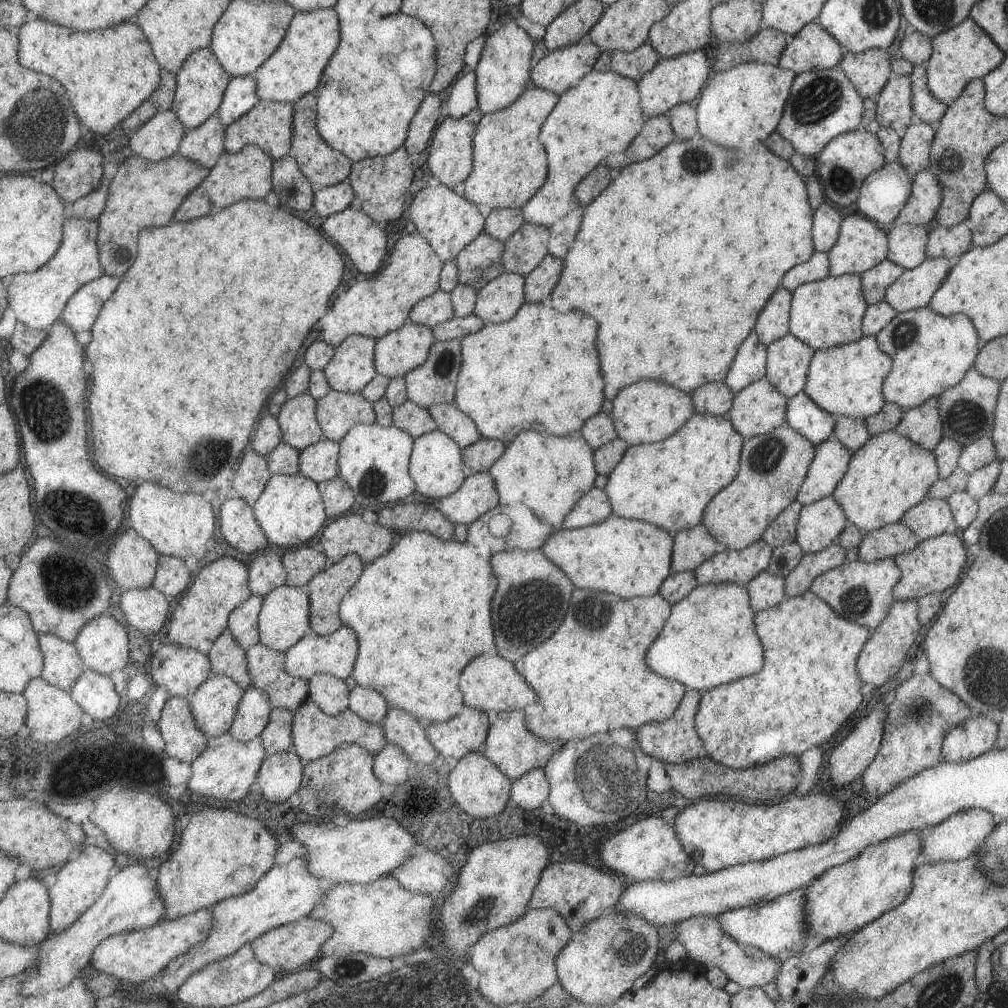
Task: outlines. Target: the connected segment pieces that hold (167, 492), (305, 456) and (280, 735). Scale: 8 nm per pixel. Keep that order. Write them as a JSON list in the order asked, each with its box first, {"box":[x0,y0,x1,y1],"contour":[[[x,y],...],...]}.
[{"box":[129,481,217,559],"contour":[[[145,481],[137,487],[129,506],[131,527],[139,532],[160,555],[177,556],[186,559],[199,556],[202,559],[209,552],[209,540],[217,530],[217,516],[213,504],[200,493],[181,493],[155,482]]]},{"box":[300,438,337,484],"contour":[[[323,438],[322,442],[309,446],[302,451],[300,458],[301,473],[318,484],[337,476],[337,444]]]},{"box":[262,707,295,756],"contour":[[[275,707],[270,717],[270,726],[263,732],[262,740],[268,756],[294,749],[293,722],[295,713]]]}]

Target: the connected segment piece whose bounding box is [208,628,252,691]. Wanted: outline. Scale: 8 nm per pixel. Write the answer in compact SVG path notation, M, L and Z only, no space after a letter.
M227 628L215 642L214 649L208 655L212 663L212 671L216 675L233 678L247 691L252 687L247 651L235 639L233 632Z

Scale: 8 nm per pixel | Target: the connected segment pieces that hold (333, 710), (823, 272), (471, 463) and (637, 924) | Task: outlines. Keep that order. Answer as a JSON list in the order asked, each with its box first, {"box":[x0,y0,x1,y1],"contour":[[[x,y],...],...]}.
[{"box":[310,673,347,716],"contour":[[[326,673],[310,681],[310,702],[316,703],[327,715],[335,716],[347,707],[347,684]]]},{"box":[780,251,828,292],"contour":[[[814,251],[809,260],[791,267],[780,280],[780,288],[792,292],[803,283],[818,281],[828,276],[828,253]]]},{"box":[461,436,506,474],"contour":[[[480,436],[474,444],[461,449],[462,462],[470,474],[488,472],[491,464],[503,454],[506,446],[501,440]]]},{"box":[555,903,657,1005],"contour":[[[616,903],[607,913],[595,920],[585,922],[577,932],[573,932],[569,942],[555,956],[557,982],[572,999],[585,1005],[609,1005],[618,1000],[651,965],[655,964],[657,953],[657,928],[635,914],[625,914]]]}]

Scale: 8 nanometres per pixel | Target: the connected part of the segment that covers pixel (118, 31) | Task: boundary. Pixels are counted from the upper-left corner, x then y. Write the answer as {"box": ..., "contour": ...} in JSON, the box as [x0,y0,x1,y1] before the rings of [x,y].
{"box":[16,17,162,136],"contour":[[[32,17],[16,31],[20,37],[19,60],[24,67],[45,73],[62,82],[70,94],[74,109],[89,136],[107,136],[134,113],[162,85],[162,66],[150,39],[136,20],[98,31],[78,31]]]}

